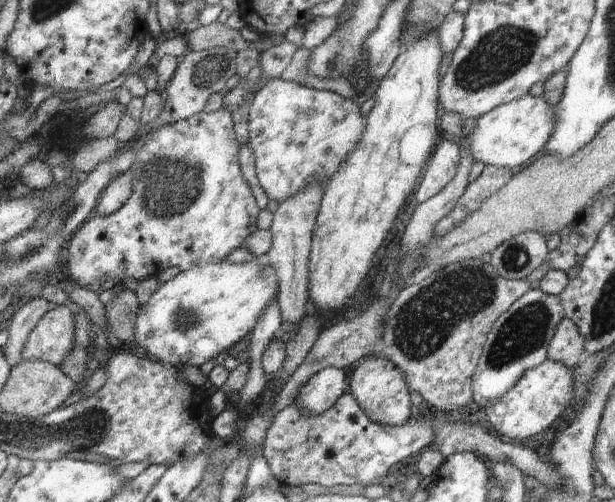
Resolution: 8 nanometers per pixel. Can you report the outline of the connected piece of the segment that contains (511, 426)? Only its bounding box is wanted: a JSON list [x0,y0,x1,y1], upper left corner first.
[484,359,574,441]

